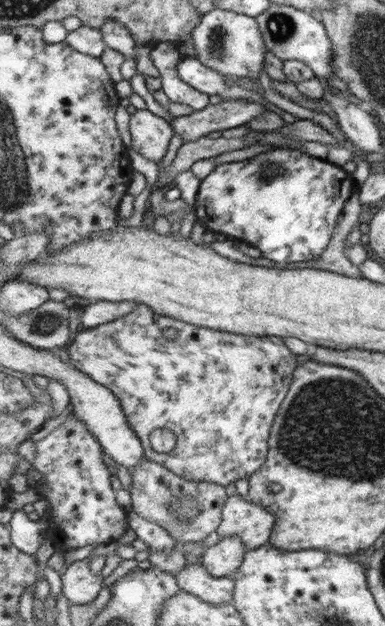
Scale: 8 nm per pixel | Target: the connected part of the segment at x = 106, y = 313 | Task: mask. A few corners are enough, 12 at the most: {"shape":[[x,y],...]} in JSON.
{"shape":[[98,301],[81,309],[83,329],[129,315],[136,301]]}

